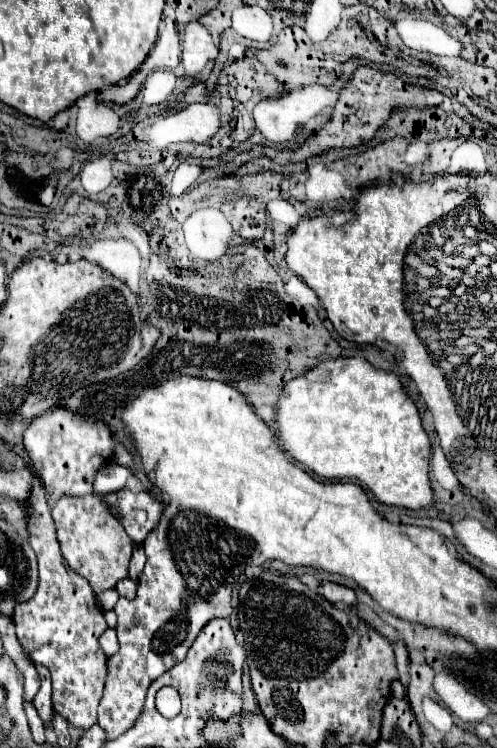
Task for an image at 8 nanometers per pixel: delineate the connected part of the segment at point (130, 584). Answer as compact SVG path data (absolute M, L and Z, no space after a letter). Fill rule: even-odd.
M125 578L125 580L121 580L121 582L117 584L119 596L123 596L123 598L127 598L127 600L133 600L133 598L135 598L135 590L137 590L137 584L135 584L131 578Z

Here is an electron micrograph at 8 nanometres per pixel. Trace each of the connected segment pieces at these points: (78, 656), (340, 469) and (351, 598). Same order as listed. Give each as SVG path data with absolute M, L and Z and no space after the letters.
M35 474L35 488L27 510L29 542L39 560L39 588L31 602L17 606L13 624L17 640L31 664L49 668L53 682L53 706L67 722L87 730L97 722L97 706L103 696L107 674L107 656L99 646L99 636L107 630L103 612L97 606L95 594L87 580L71 570L59 550L55 524L47 506L47 492L41 478Z
M357 356L357 358L337 358L337 360L327 360L319 366L315 366L313 370L305 372L299 378L289 380L287 384L283 384L283 392L275 404L275 422L277 428L273 428L273 434L279 442L279 448L289 452L289 456L293 456L297 462L305 464L309 470L313 470L317 476L325 478L325 480L339 480L339 478L355 478L357 482L361 482L377 502L387 504L387 506L403 506L403 508L411 508L411 510L421 510L433 504L433 492L429 486L429 478L427 478L427 462L429 462L429 436L425 434L423 426L421 426L421 418L419 412L415 408L415 404L411 402L411 398L405 394L399 378L391 372L383 372L383 370L375 370L365 358Z
M323 582L323 584L319 586L319 594L321 594L325 600L329 600L331 604L343 602L343 604L351 606L351 604L357 600L357 596L355 596L355 592L353 592L351 588L341 586L341 584L335 584L335 582Z

